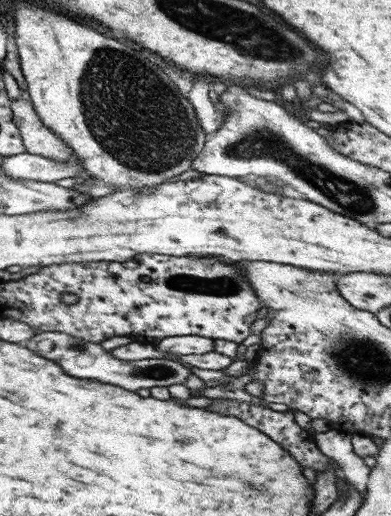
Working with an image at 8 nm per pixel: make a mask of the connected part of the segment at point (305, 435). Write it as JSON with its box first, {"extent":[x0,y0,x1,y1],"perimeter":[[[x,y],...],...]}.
{"extent":[204,398,330,474],"perimeter":[[[224,398],[211,399],[213,402],[210,406],[204,407],[205,410],[216,412],[220,415],[229,415],[240,419],[253,427],[254,429],[260,430],[264,435],[267,435],[273,442],[276,442],[282,451],[289,453],[290,457],[295,459],[295,462],[301,467],[301,471],[310,467],[316,474],[322,471],[327,465],[330,459],[325,457],[318,451],[316,445],[314,445],[314,440],[311,432],[307,432],[304,428],[300,428],[294,419],[292,418],[292,411],[285,408],[270,406],[264,408],[262,403],[259,404],[246,404],[245,402],[238,402],[237,400],[230,400]]]}

